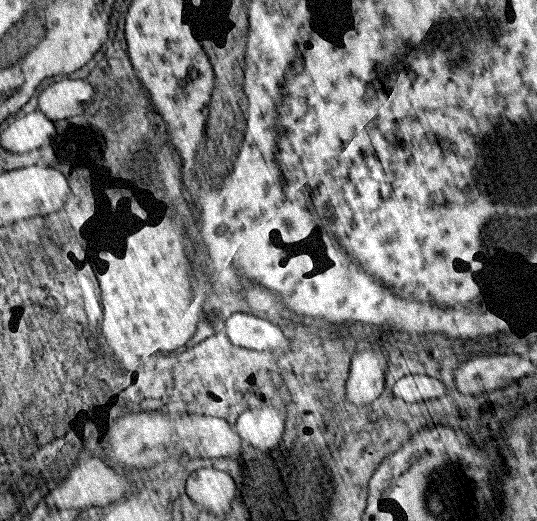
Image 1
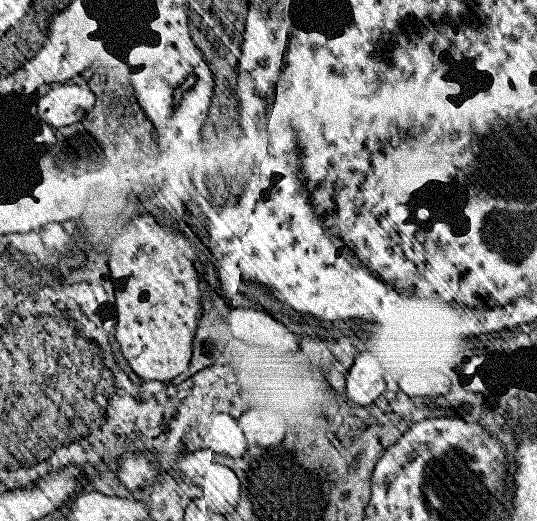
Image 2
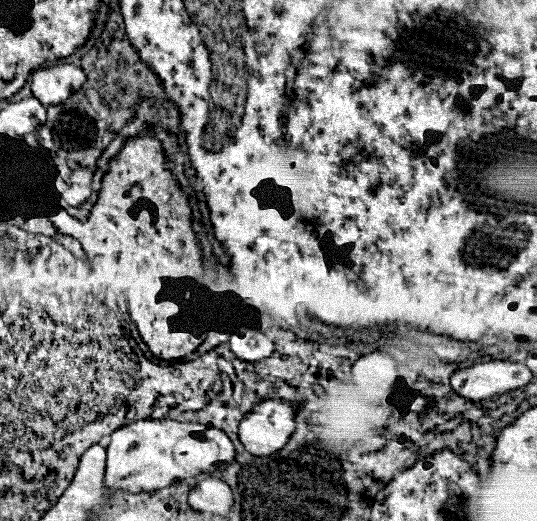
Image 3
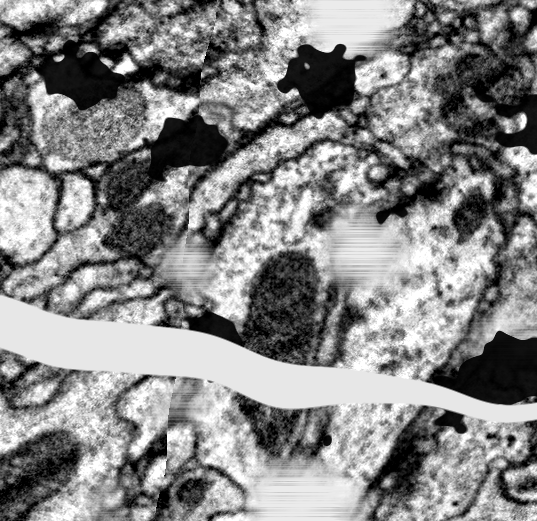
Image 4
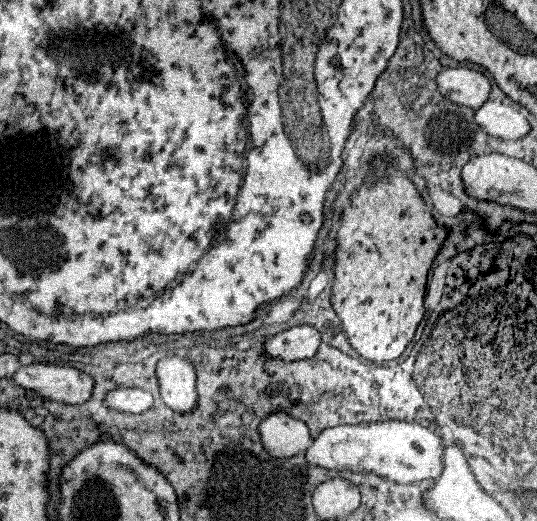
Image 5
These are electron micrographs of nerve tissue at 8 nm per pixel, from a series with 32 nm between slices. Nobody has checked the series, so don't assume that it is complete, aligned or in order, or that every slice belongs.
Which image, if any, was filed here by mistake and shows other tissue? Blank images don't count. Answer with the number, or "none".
4

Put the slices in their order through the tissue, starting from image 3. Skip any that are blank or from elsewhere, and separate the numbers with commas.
3, 5, 1, 2

